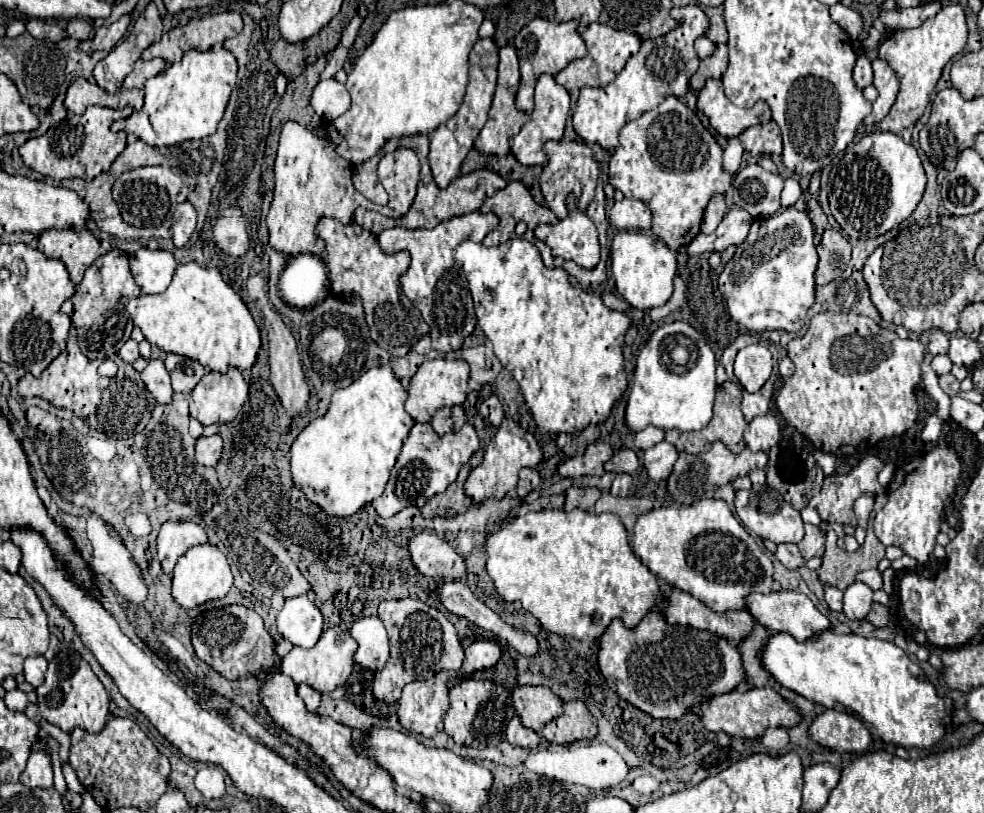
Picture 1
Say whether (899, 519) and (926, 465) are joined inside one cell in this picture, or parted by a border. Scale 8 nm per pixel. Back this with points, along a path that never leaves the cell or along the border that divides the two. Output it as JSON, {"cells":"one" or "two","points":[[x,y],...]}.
{"cells":"one","points":[[907,511]]}

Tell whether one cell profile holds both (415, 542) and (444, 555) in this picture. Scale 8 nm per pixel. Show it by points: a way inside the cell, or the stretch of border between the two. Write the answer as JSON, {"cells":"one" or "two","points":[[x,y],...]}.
{"cells":"one","points":[[430,552]]}

